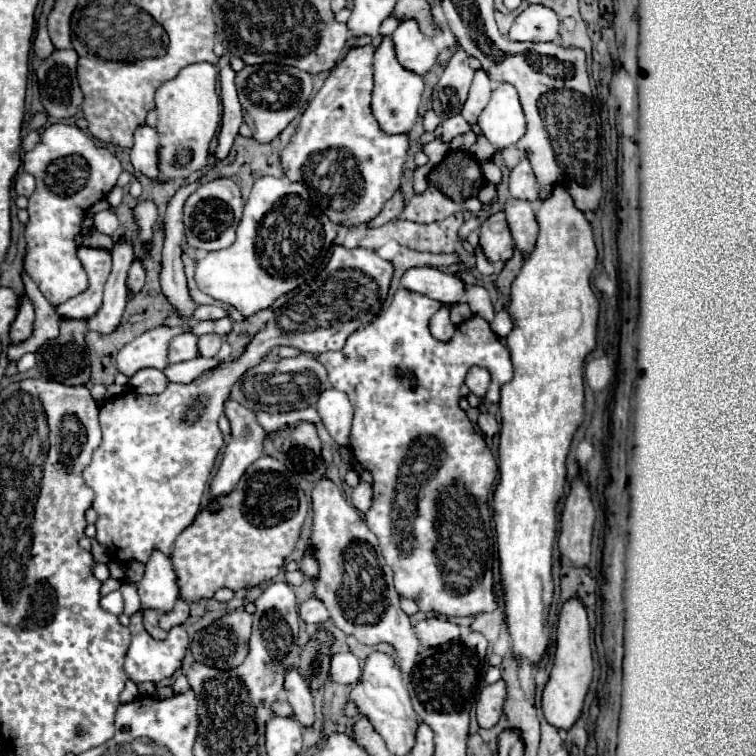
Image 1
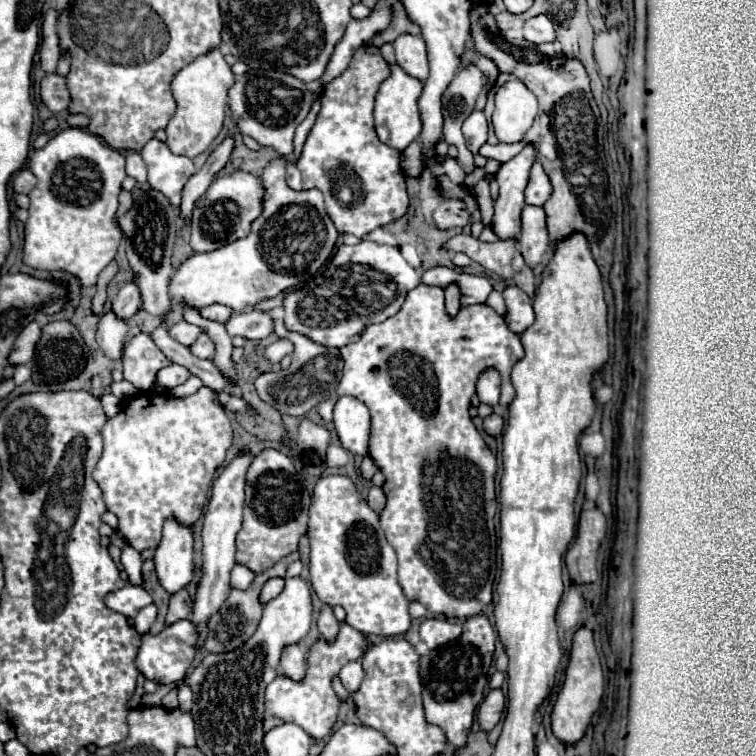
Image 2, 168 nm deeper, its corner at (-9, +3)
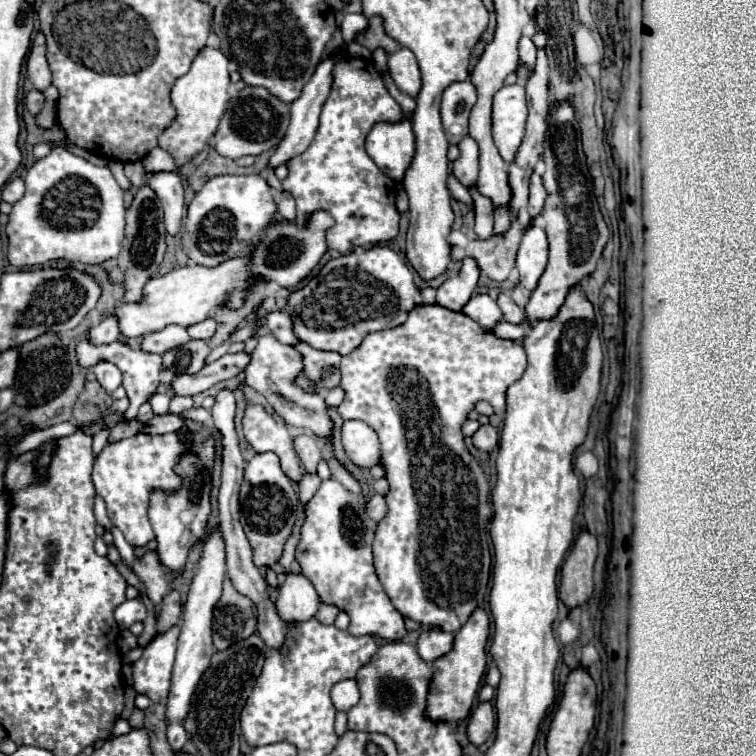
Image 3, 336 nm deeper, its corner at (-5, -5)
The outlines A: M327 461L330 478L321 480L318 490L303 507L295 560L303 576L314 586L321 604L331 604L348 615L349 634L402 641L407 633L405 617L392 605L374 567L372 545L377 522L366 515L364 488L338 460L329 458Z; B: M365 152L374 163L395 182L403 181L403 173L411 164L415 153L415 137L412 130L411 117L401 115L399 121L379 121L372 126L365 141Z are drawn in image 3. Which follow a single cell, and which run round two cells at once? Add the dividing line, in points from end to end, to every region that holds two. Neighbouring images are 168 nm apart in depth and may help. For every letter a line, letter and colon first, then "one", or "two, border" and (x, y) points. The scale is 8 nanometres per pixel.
A: one
B: one

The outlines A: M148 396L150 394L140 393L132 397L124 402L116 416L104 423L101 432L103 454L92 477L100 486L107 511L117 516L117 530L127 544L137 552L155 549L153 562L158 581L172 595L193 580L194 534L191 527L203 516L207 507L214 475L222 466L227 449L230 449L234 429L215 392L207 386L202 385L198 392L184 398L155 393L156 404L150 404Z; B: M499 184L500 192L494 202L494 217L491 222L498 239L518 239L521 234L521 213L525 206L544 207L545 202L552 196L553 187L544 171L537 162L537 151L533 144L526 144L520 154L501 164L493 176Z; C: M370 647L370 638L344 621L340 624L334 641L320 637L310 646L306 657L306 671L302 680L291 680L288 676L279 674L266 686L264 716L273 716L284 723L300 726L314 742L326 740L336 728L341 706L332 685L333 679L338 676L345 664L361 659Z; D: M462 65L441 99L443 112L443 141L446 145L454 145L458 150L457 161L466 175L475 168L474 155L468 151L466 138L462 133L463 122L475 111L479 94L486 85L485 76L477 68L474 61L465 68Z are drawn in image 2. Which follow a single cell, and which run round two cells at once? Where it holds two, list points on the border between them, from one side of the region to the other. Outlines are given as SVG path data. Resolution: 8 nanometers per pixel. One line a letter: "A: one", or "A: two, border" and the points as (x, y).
A: two, border (190, 527), (172, 516), (167, 518), (162, 524), (160, 541), (155, 549)
B: two, border (536, 160), (531, 166), (529, 178), (524, 188), (524, 201), (526, 205)
C: one
D: one

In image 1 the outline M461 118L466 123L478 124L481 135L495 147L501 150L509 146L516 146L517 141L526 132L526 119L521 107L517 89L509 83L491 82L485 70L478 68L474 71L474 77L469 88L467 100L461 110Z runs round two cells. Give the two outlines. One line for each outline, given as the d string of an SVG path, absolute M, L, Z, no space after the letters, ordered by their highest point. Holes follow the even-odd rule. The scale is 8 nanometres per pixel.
M478 68L477 71L474 71L467 100L461 110L461 118L466 120L468 125L476 124L479 114L487 106L494 88L495 83L491 82L484 69Z
M495 83L490 100L481 110L476 124L481 135L497 151L516 146L526 132L526 119L517 89L509 83Z

